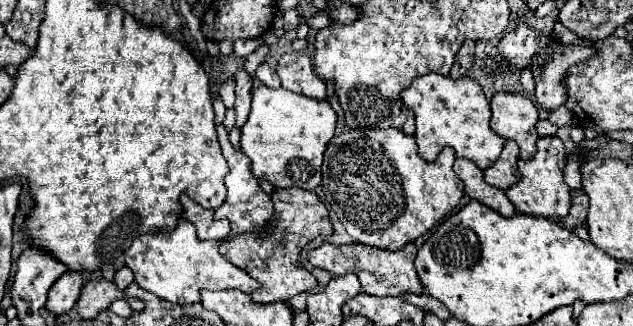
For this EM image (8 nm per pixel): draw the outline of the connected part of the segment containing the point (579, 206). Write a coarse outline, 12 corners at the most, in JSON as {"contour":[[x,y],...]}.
{"contour":[[572,190],[570,214],[560,224],[572,230],[586,224],[588,196]]}

